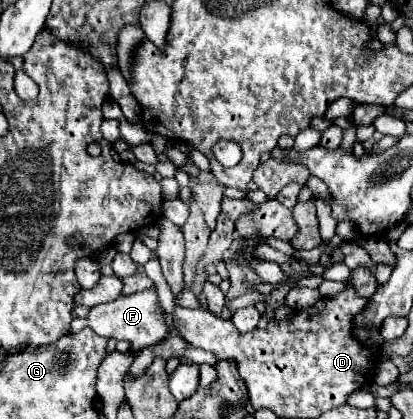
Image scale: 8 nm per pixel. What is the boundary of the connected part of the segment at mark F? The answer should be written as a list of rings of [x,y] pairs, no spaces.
[[[154,288],[144,290],[144,292],[136,292],[132,296],[120,296],[118,300],[108,302],[106,306],[92,308],[86,318],[74,318],[72,320],[68,334],[80,332],[86,326],[90,326],[96,334],[104,334],[106,338],[128,340],[134,350],[142,350],[144,346],[152,346],[158,340],[164,340],[168,336],[168,328],[166,328],[164,318],[162,318],[162,306],[158,302],[158,296],[156,296]]]

